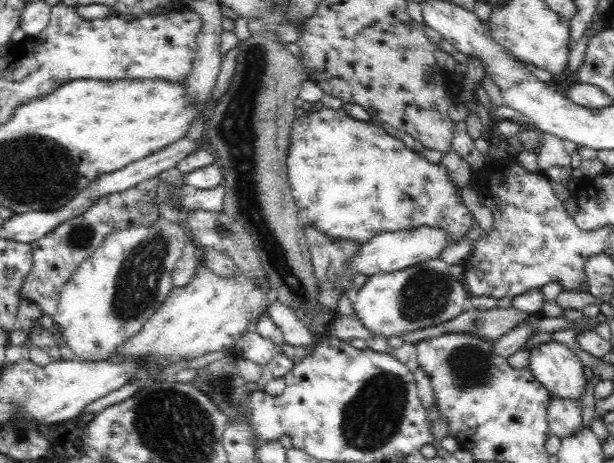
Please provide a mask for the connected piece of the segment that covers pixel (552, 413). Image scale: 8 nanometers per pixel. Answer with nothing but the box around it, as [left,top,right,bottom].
[546,396,584,438]

